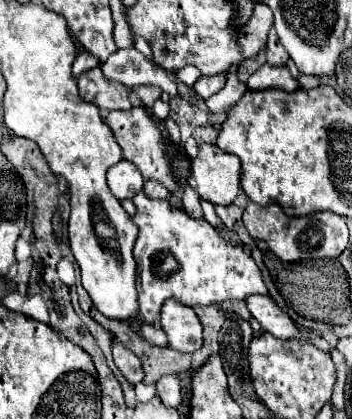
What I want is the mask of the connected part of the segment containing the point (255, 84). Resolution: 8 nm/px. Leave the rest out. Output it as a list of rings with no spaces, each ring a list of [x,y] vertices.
[[[261,65],[247,81],[249,89],[267,89],[267,87],[277,87],[283,91],[295,91],[297,79],[291,77],[287,67],[273,67],[273,65]]]

